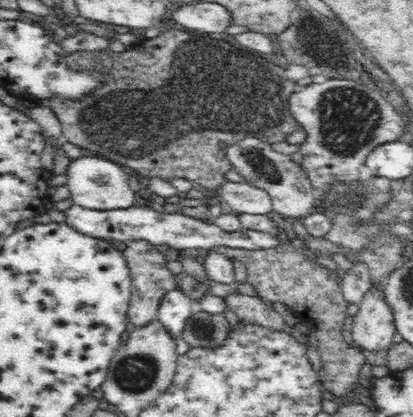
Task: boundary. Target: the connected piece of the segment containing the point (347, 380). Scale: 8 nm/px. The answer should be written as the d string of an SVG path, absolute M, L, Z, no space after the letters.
M280 241L280 245L270 247L270 249L230 249L230 247L214 247L216 253L226 255L228 259L236 257L238 261L244 263L246 267L246 281L252 283L252 287L258 291L258 297L286 303L292 311L306 313L310 319L326 319L330 321L322 341L316 343L316 349L322 357L322 367L320 367L320 377L324 383L324 389L332 391L334 397L348 397L348 393L358 393L362 391L360 387L360 367L366 361L364 355L358 351L350 349L350 345L342 339L340 335L340 323L334 323L336 317L340 317L340 311L348 305L348 301L342 295L342 287L336 279L336 273L326 271L320 265L312 265L306 261L302 253L296 253L292 249L292 243Z

